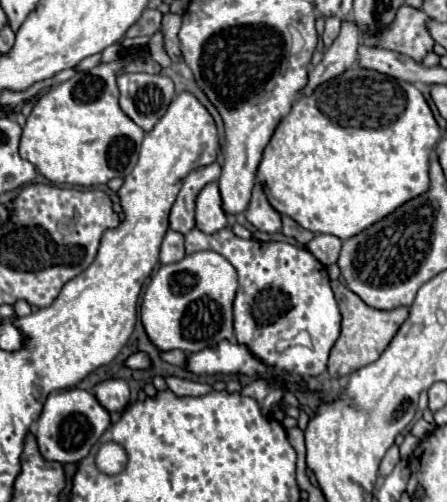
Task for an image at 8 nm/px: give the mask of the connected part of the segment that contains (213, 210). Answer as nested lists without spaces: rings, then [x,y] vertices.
[[[218,182],[206,184],[196,196],[196,228],[204,234],[214,234],[228,224],[228,218],[222,210],[222,200],[218,192]]]

